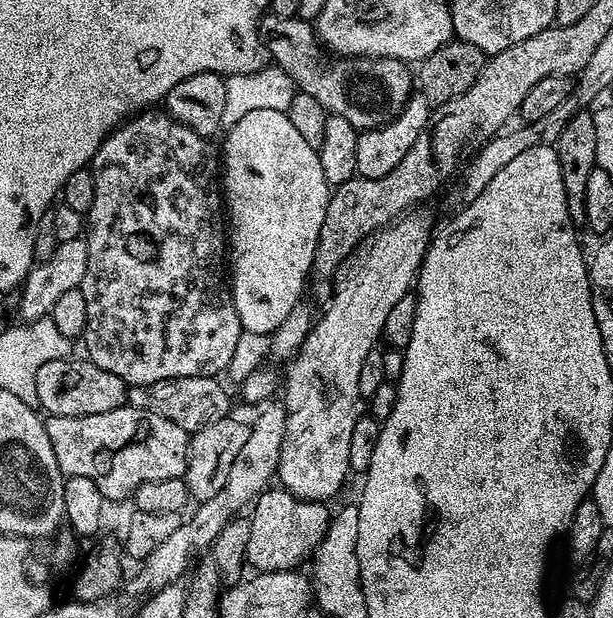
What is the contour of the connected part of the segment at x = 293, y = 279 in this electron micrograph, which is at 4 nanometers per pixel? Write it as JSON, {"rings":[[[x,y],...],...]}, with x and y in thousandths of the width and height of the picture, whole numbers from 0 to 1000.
{"rings":[[[406,180],[400,193],[369,210],[370,230],[361,235],[361,306],[367,314],[367,345],[374,353],[374,460],[387,497],[387,516],[400,537],[442,540],[458,529],[465,510],[496,479],[494,460],[504,455],[517,380],[530,361],[537,301],[524,277],[520,249],[471,199],[458,180]]]}

